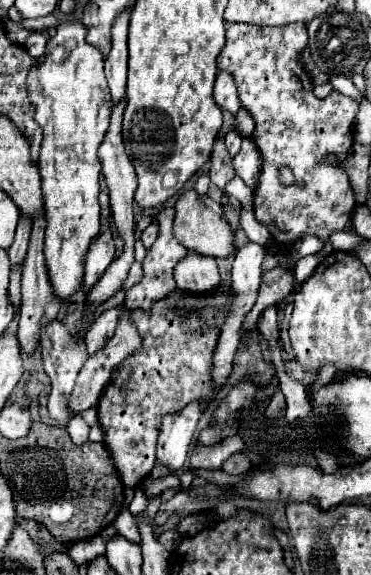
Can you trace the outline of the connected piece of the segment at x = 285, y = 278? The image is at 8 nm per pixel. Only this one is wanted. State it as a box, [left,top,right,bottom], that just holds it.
[243,263,295,339]

